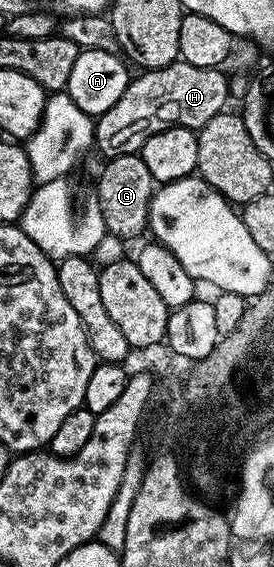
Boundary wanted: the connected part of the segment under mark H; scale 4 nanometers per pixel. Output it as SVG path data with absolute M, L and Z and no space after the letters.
M177 61L165 68L156 70L144 70L136 73L128 81L125 92L109 112L98 115L95 118L94 149L103 153L104 159L125 156L126 154L139 154L142 151L145 140L149 140L151 134L159 130L165 130L169 126L184 126L198 132L202 126L209 124L213 116L224 113L226 102L229 102L229 78L223 75L219 68L197 68L185 61Z

